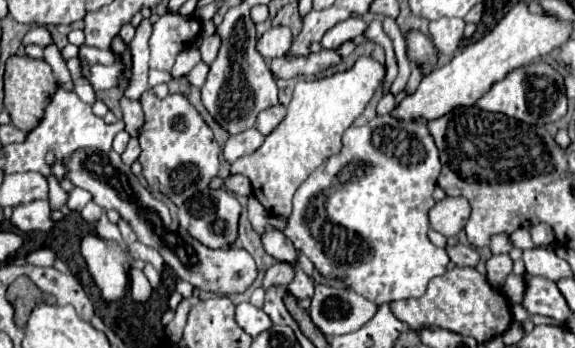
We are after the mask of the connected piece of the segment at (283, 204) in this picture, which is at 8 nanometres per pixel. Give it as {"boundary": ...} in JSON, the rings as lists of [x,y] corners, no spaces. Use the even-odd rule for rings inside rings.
{"boundary":[[[360,56],[356,64],[344,72],[320,80],[300,80],[294,86],[294,96],[288,104],[286,118],[276,126],[272,134],[266,136],[264,144],[254,154],[242,156],[232,164],[232,172],[240,172],[250,178],[254,196],[266,208],[266,212],[290,216],[292,198],[298,186],[326,158],[340,150],[342,134],[364,112],[384,76],[384,64],[370,56]]]}

